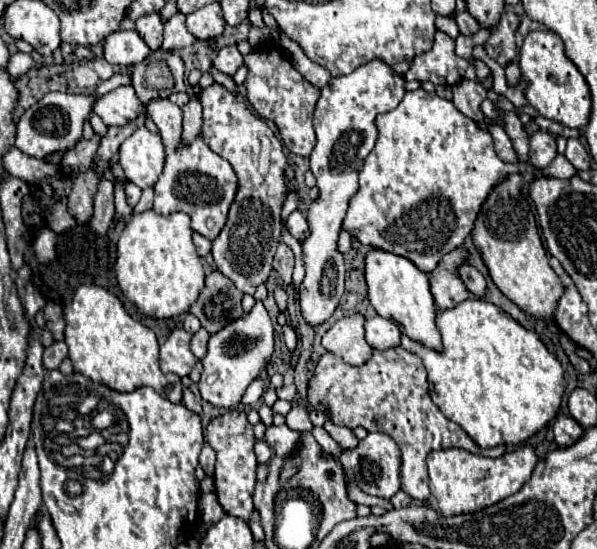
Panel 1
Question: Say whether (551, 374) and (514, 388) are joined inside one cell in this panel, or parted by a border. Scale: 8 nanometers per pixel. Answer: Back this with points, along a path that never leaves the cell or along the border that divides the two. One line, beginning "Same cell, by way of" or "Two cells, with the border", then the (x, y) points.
Same cell, by way of (531, 381)

